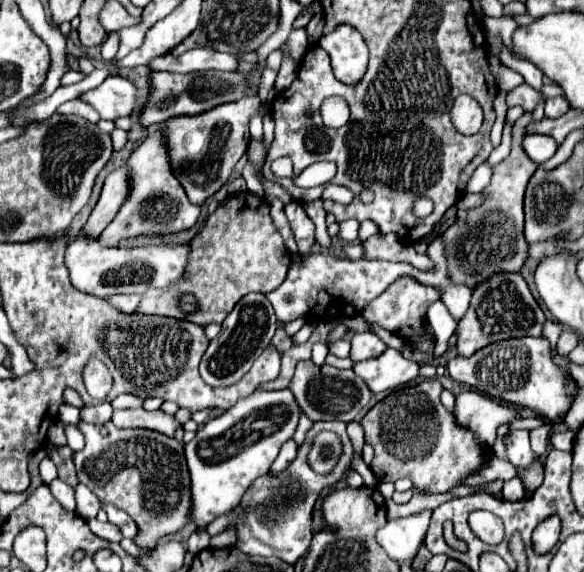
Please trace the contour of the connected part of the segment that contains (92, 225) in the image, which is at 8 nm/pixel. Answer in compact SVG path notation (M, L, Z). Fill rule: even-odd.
M120 167L106 177L102 195L88 223L84 225L84 231L90 237L98 237L108 227L108 223L114 219L114 215L118 213L118 207L122 207L128 193L130 193L130 177L126 175L126 167Z

